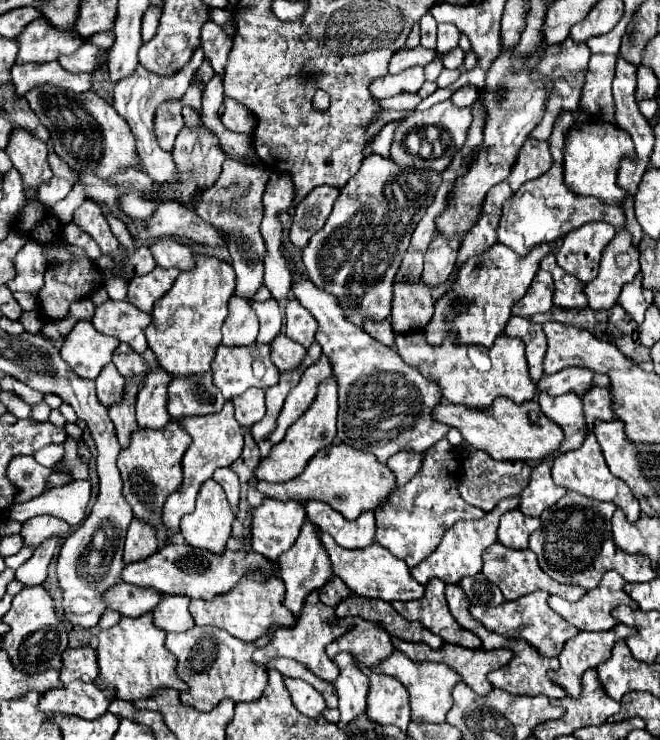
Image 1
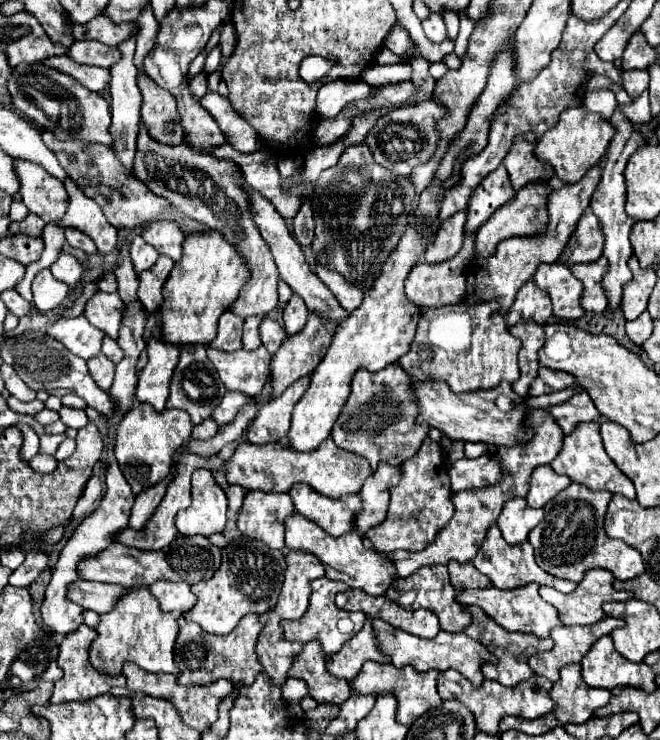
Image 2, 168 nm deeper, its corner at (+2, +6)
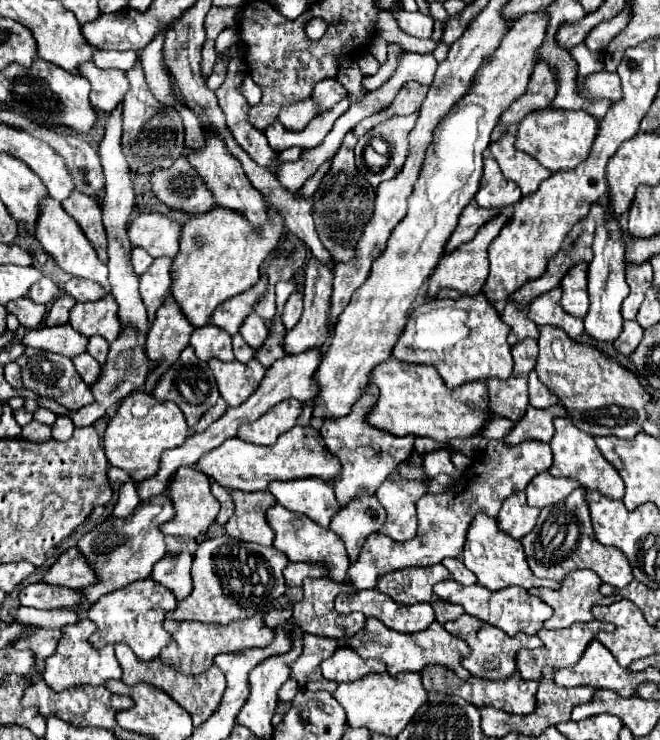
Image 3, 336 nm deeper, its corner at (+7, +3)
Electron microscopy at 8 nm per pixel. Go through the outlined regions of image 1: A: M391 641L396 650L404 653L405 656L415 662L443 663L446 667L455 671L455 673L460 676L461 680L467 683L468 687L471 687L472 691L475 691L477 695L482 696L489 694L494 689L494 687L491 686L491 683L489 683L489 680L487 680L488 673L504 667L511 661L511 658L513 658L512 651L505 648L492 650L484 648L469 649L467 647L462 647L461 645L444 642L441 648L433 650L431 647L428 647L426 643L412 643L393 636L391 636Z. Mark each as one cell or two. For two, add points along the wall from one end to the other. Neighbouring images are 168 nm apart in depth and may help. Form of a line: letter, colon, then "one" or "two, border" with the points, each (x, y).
A: one

